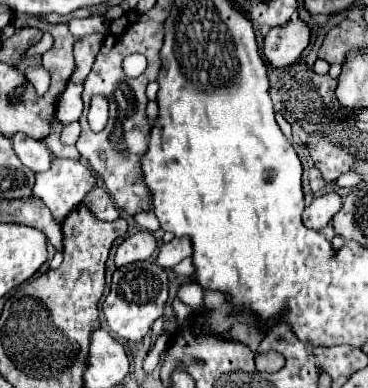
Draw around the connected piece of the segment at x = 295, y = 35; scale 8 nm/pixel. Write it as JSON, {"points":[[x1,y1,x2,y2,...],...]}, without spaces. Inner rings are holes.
{"points":[[292,19,286,25,270,29,264,37,264,55,276,69,296,63,310,43,310,29,304,21]]}

